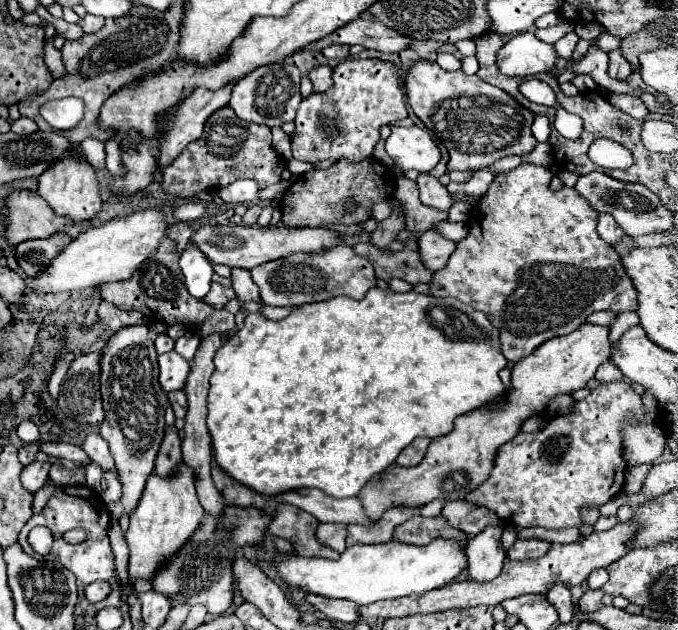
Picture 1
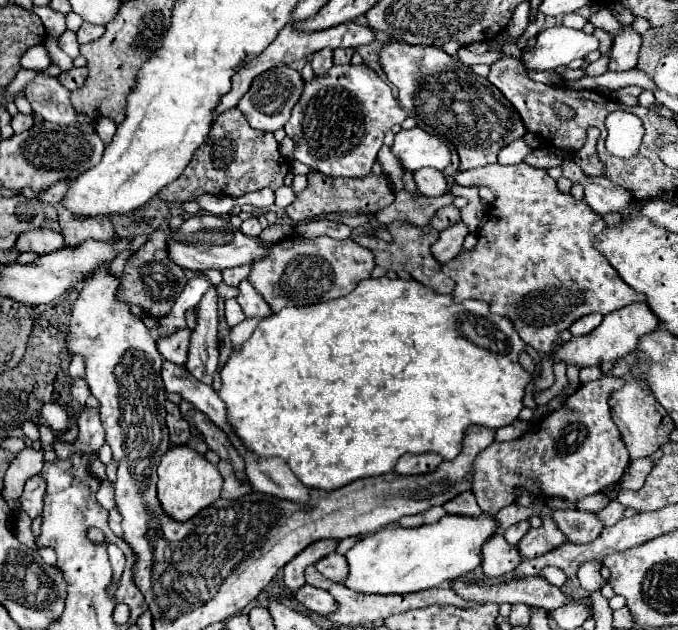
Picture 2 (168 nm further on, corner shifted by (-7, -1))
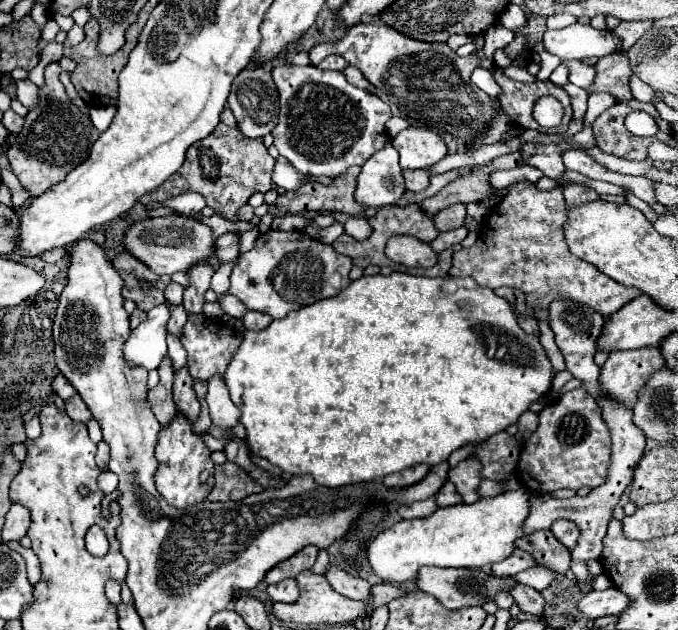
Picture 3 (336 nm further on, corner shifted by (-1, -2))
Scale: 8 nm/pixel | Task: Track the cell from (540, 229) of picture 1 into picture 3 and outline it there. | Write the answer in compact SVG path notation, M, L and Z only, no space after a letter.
M515 183L509 193L491 209L477 243L469 249L453 253L453 267L449 275L471 275L481 287L513 287L527 295L531 309L549 307L555 299L571 299L585 303L609 317L623 305L641 295L635 287L625 287L587 261L569 253L563 237L563 223L567 221L567 205L563 189L539 191L533 183Z

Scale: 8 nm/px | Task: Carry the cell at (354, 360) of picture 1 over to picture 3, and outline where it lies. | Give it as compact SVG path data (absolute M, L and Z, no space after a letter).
M391 273L387 277L361 277L349 283L339 295L291 311L283 319L275 319L263 331L245 331L245 339L225 371L225 383L231 401L241 409L241 423L247 429L247 445L255 457L269 459L269 463L281 467L285 475L309 473L323 487L341 487L383 479L385 475L397 473L415 463L427 463L433 467L447 461L455 449L487 441L491 435L515 425L531 403L539 401L551 389L553 375L555 369L539 343L539 335L525 333L519 327L507 299L497 297L489 287L477 285L473 277L417 277L407 273Z

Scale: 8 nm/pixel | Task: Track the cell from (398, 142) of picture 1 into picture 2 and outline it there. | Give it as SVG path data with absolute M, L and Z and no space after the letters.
M421 128L399 130L391 150L401 160L403 168L413 172L427 166L445 170L449 164L449 148L439 138L427 134Z

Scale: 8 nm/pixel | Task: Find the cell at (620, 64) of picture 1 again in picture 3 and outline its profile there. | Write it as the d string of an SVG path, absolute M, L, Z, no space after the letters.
M621 21L613 33L621 39L621 51L629 51L643 33L647 33L653 27L653 21Z

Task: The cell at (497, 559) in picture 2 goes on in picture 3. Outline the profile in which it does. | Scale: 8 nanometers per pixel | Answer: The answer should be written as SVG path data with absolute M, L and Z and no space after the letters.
M515 549L515 553L511 557L507 557L507 559L503 559L503 561L493 565L493 575L497 575L497 577L511 577L511 575L527 571L531 567L537 567L537 561L533 559L533 555Z

